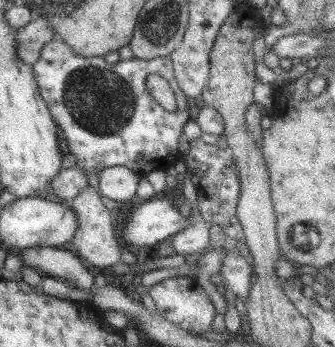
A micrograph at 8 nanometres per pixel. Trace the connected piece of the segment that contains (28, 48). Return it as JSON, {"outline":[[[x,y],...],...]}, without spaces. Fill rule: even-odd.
{"outline":[[[36,16],[24,27],[17,29],[16,57],[31,66],[38,60],[44,43],[54,39],[56,36],[48,25],[48,17]]]}

